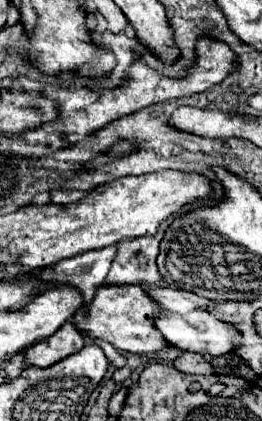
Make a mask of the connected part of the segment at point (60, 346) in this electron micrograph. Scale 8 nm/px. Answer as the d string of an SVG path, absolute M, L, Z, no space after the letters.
M66 321L66 325L58 329L58 333L54 333L46 341L40 341L38 345L32 345L26 351L26 363L36 367L50 367L52 363L80 351L84 345L84 335L78 333L78 327L72 321Z

